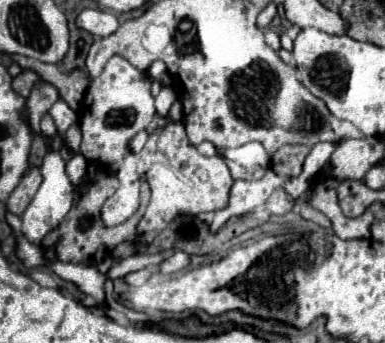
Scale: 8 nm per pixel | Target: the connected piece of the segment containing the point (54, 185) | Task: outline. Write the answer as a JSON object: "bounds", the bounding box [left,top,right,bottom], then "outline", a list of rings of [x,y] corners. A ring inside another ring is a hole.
{"bounds":[21,150,73,244],"outline":[[[47,150],[47,153],[43,159],[40,167],[41,175],[43,176],[43,182],[41,188],[37,190],[35,198],[31,200],[29,208],[25,210],[25,214],[21,216],[21,222],[23,222],[23,236],[33,242],[33,244],[41,244],[41,240],[45,238],[45,234],[53,228],[59,226],[59,222],[65,218],[65,214],[69,212],[71,208],[71,200],[73,200],[73,186],[67,178],[65,172],[66,161],[61,157],[59,152]]]}

